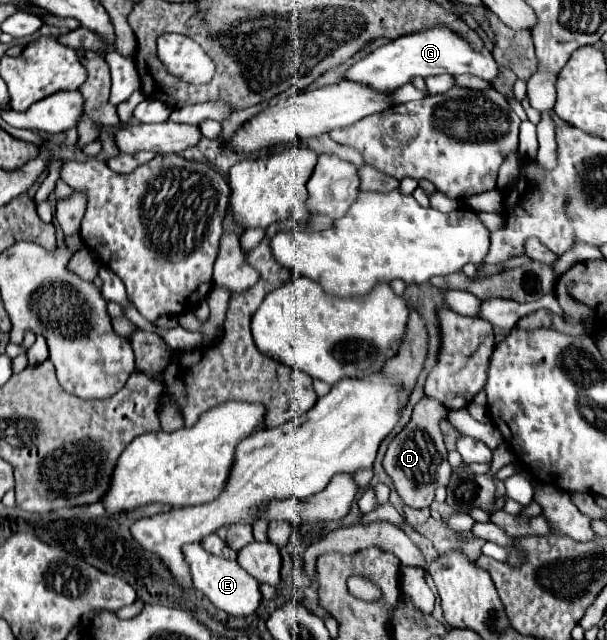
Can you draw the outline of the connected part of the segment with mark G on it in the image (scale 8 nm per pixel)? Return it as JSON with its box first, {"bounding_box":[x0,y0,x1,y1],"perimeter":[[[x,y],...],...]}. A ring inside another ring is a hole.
{"bounding_box":[346,25,498,91],"perimeter":[[[438,25],[432,29],[398,37],[378,47],[374,53],[366,55],[354,67],[350,67],[346,73],[346,79],[358,81],[358,83],[370,83],[370,87],[374,87],[376,91],[388,91],[388,89],[394,91],[410,83],[412,77],[416,75],[428,77],[428,75],[442,75],[442,73],[450,73],[450,75],[470,73],[480,79],[492,81],[498,75],[498,65],[494,63],[494,57],[488,49],[476,51],[474,47],[470,47],[470,43],[462,35],[458,35],[456,31],[444,25]]]}

